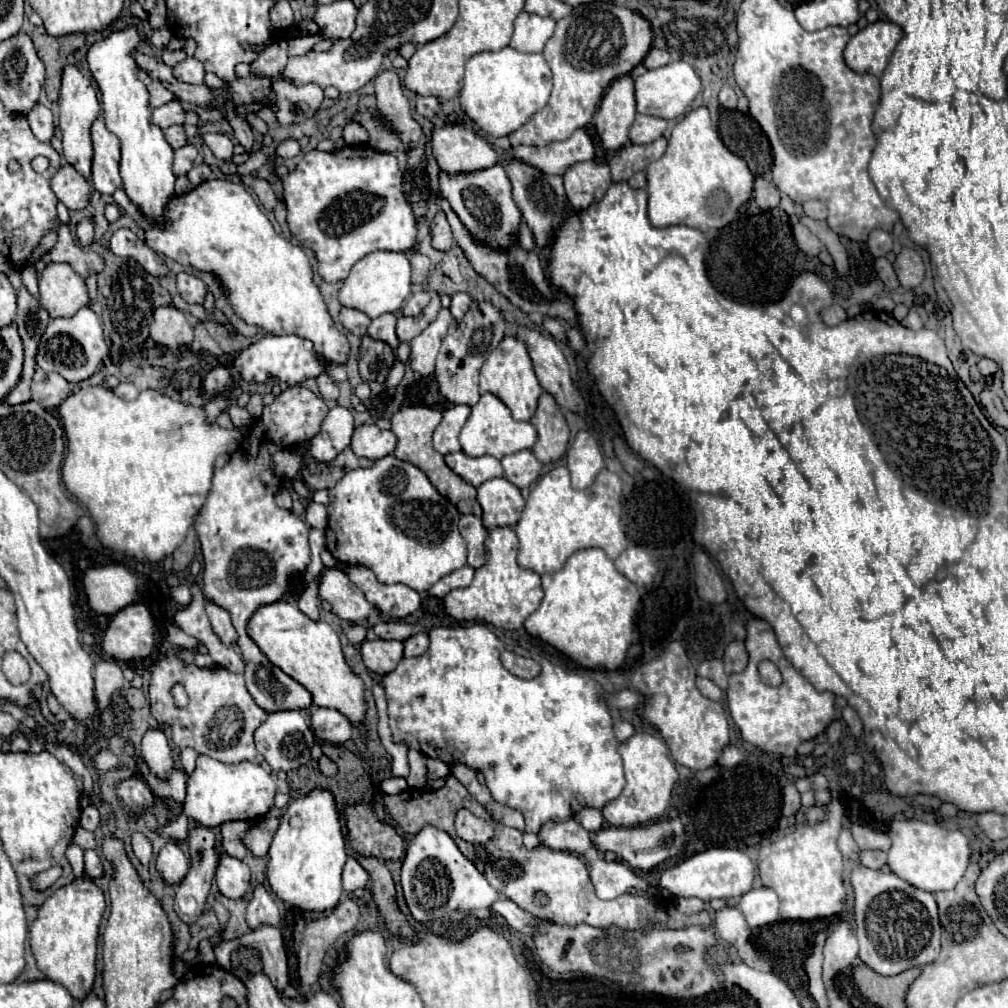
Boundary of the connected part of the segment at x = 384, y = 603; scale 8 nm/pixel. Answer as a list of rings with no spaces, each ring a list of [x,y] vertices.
[[[337,564],[353,584],[365,594],[365,598],[391,618],[405,618],[421,606],[421,596],[405,584],[381,584],[367,566]]]

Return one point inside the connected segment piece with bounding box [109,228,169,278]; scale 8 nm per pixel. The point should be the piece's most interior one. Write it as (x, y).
(124, 243)

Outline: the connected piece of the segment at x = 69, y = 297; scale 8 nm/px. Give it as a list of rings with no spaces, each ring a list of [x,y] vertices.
[[[49,264],[45,272],[39,278],[39,294],[41,294],[41,306],[49,312],[51,318],[71,318],[79,308],[89,304],[89,294],[85,282],[69,268],[69,264]]]

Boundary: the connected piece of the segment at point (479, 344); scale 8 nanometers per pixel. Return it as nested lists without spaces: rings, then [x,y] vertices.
[[[475,302],[473,308],[461,318],[453,320],[449,326],[449,334],[441,344],[437,356],[437,370],[435,378],[439,384],[439,392],[453,404],[467,404],[475,406],[479,402],[479,370],[487,360],[489,352],[497,348],[507,332],[507,322],[501,312],[489,302]]]

